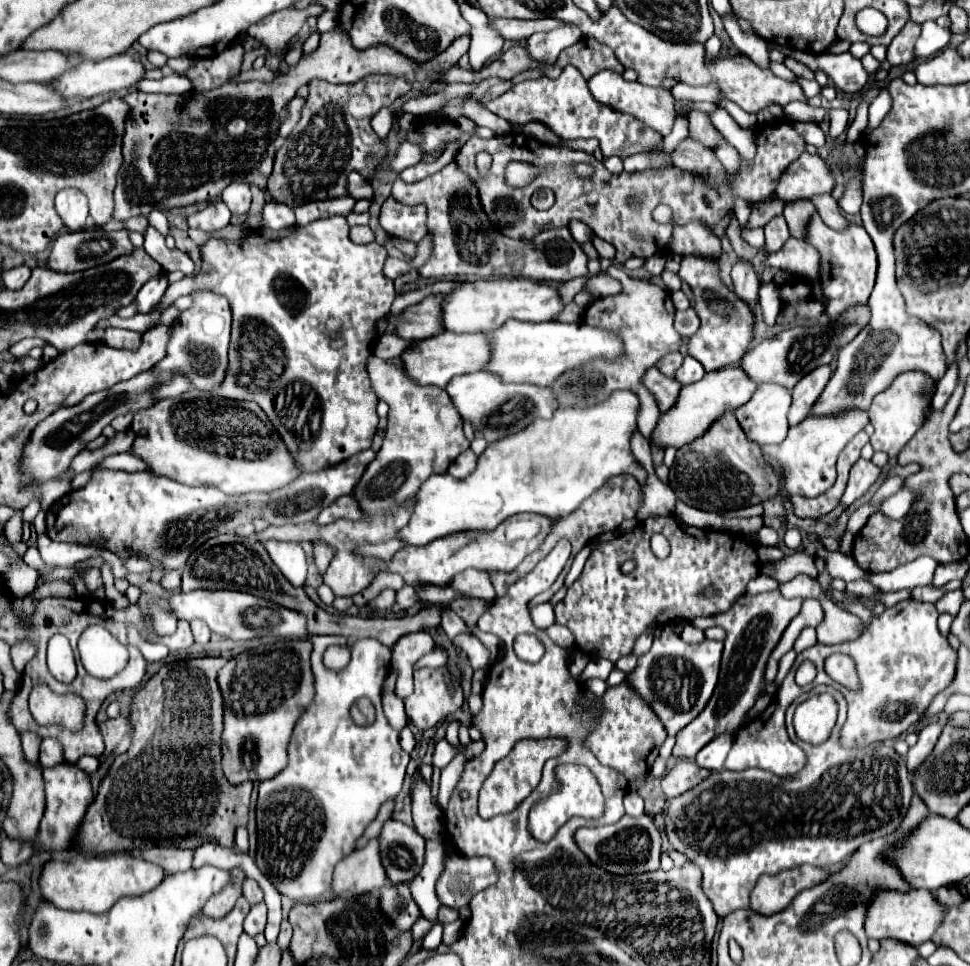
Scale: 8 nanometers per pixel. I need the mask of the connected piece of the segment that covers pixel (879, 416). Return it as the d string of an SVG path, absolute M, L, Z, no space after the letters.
M905 372L905 374L899 374L897 380L887 390L883 390L881 394L877 394L873 398L873 404L869 408L869 420L875 428L875 432L871 436L871 446L875 450L887 452L889 456L897 456L899 450L923 426L923 422L925 422L923 412L929 408L929 402L925 402L925 398L921 398L923 384L925 384L923 372Z

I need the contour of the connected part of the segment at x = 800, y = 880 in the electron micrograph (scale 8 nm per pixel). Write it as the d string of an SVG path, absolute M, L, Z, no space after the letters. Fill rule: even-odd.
M813 866L793 868L774 876L763 875L751 894L751 910L759 914L781 912L801 890L823 882L827 876L829 872Z

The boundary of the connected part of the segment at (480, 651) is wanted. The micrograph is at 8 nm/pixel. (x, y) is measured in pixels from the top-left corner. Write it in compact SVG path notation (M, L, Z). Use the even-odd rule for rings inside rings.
M473 634L455 636L455 638L453 638L453 644L469 654L469 662L471 662L473 670L479 670L479 668L489 666L491 652L489 652L489 648L487 648L477 636L473 636Z

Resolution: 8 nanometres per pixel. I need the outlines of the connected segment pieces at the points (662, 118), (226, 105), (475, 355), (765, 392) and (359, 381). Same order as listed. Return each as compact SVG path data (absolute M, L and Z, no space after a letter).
M599 72L593 78L589 78L587 84L589 84L589 90L597 102L601 102L613 110L633 114L637 120L645 122L655 132L661 132L661 136L667 136L671 132L673 122L675 122L675 108L673 108L675 100L673 100L671 92L645 86L641 82L625 82L623 76L617 72Z
M335 26L333 30L321 34L321 44L311 56L303 56L297 66L291 66L287 74L277 74L271 84L265 82L241 82L241 84L223 84L215 90L199 92L193 96L177 96L177 94L145 94L145 92L129 92L123 100L129 104L129 116L125 118L125 134L123 134L123 166L117 174L117 188L115 188L115 218L127 220L131 216L147 216L155 208L155 172L157 172L157 208L165 210L179 210L199 200L211 200L219 196L225 186L235 182L257 184L265 190L267 178L273 170L273 156L277 152L275 140L279 136L279 126L283 118L283 108L295 96L301 84L307 84L313 78L325 78L327 82L335 84L351 84L361 80L367 74L401 74L405 76L417 94L429 92L433 88L433 78L441 72L449 70L453 64L459 62L463 54L469 50L469 36L461 36L453 40L453 44L433 56L433 60L409 60L401 56L401 52L377 44L367 50L353 48L349 36Z
M441 332L437 336L421 340L415 346L401 354L401 360L405 364L405 372L413 380L417 380L419 384L423 384L423 386L433 384L433 386L439 386L439 388L445 388L445 384L449 384L449 380L453 376L481 370L487 364L489 356L493 354L493 346L489 344L489 334L485 334L485 332L479 332L479 334L477 332L475 334Z
M761 384L753 398L737 408L735 416L747 438L759 446L779 444L787 436L791 392L779 384Z
M329 216L325 220L315 220L315 222L307 224L305 228L293 226L293 228L283 228L279 232L275 232L271 228L261 228L259 232L243 236L241 240L225 240L225 238L211 236L205 244L199 246L199 252L201 252L201 260L203 260L201 272L193 278L183 278L179 282L173 282L167 288L165 296L161 298L161 304L171 306L171 302L175 302L179 296L187 296L195 290L211 290L211 292L217 292L229 300L229 306L233 312L229 370L227 370L225 382L217 388L217 392L225 398L231 398L231 400L253 400L253 402L257 402L265 410L265 414L269 416L269 420L273 422L277 432L281 434L289 452L303 466L303 472L315 472L315 470L321 470L321 468L331 466L331 464L339 464L341 460L353 456L355 452L369 448L372 444L373 434L377 430L377 422L379 422L379 416L375 412L379 400L377 400L377 394L373 392L373 386L371 386L371 380L367 374L367 358L373 356L373 344L379 336L379 322L389 314L389 308L397 296L395 288L393 288L393 280L389 280L381 274L383 262L387 258L387 250L377 242L355 244L349 238L347 218L345 216Z

